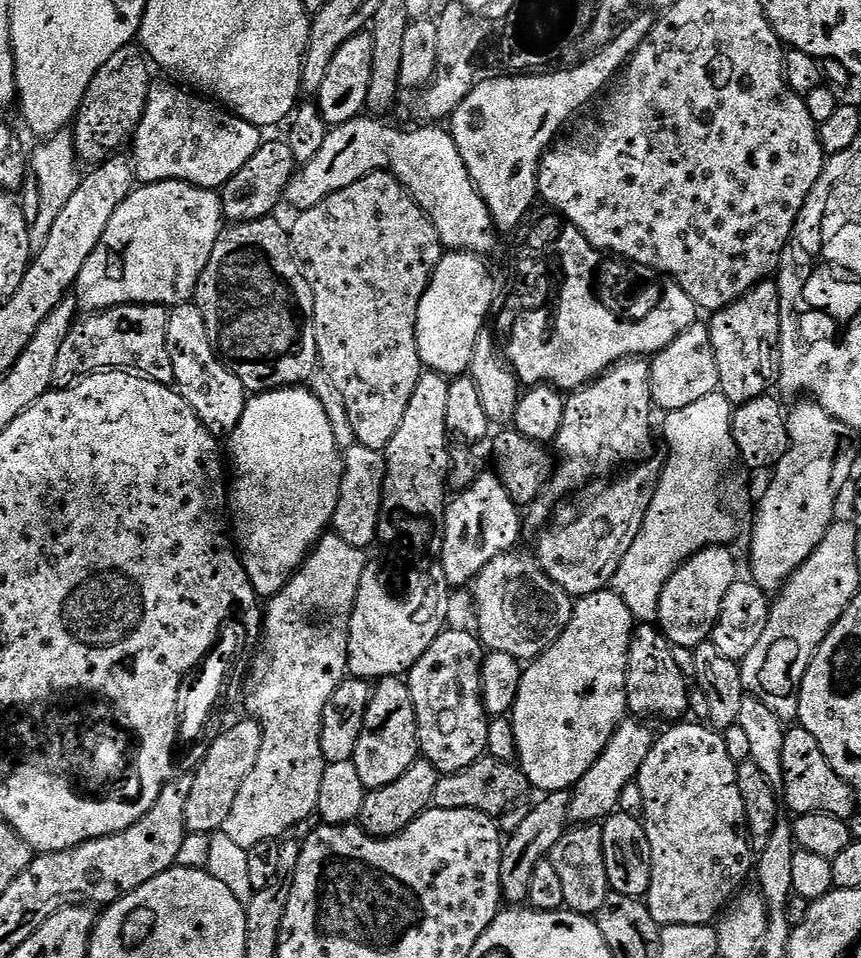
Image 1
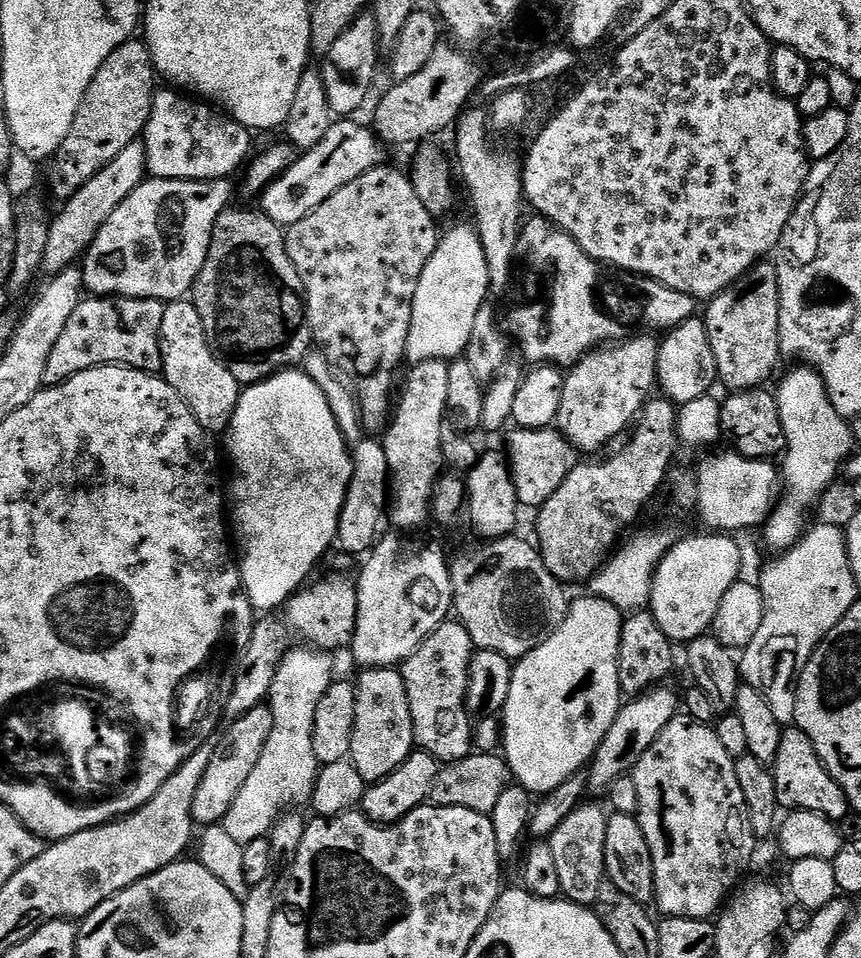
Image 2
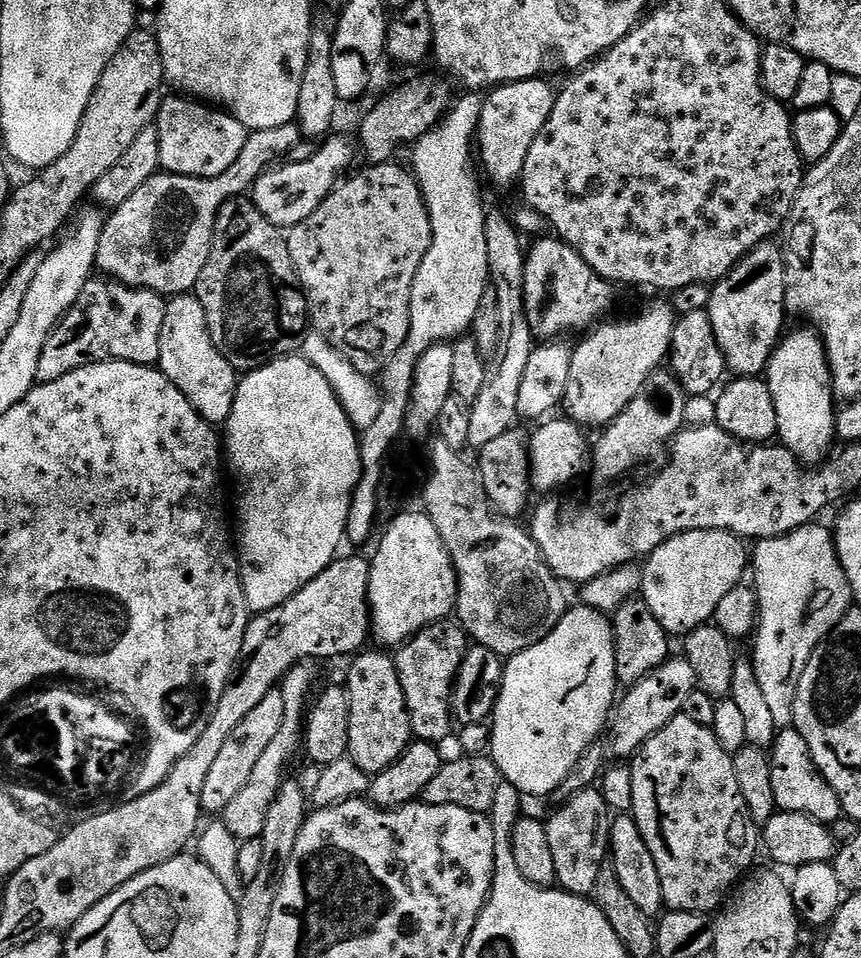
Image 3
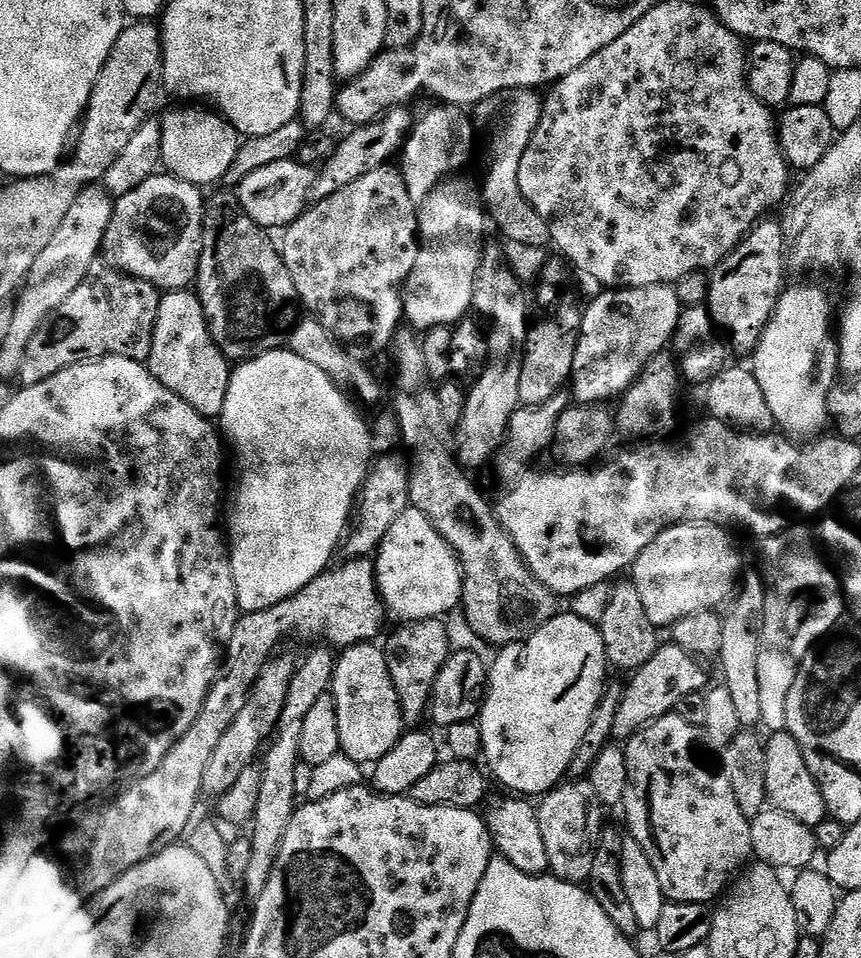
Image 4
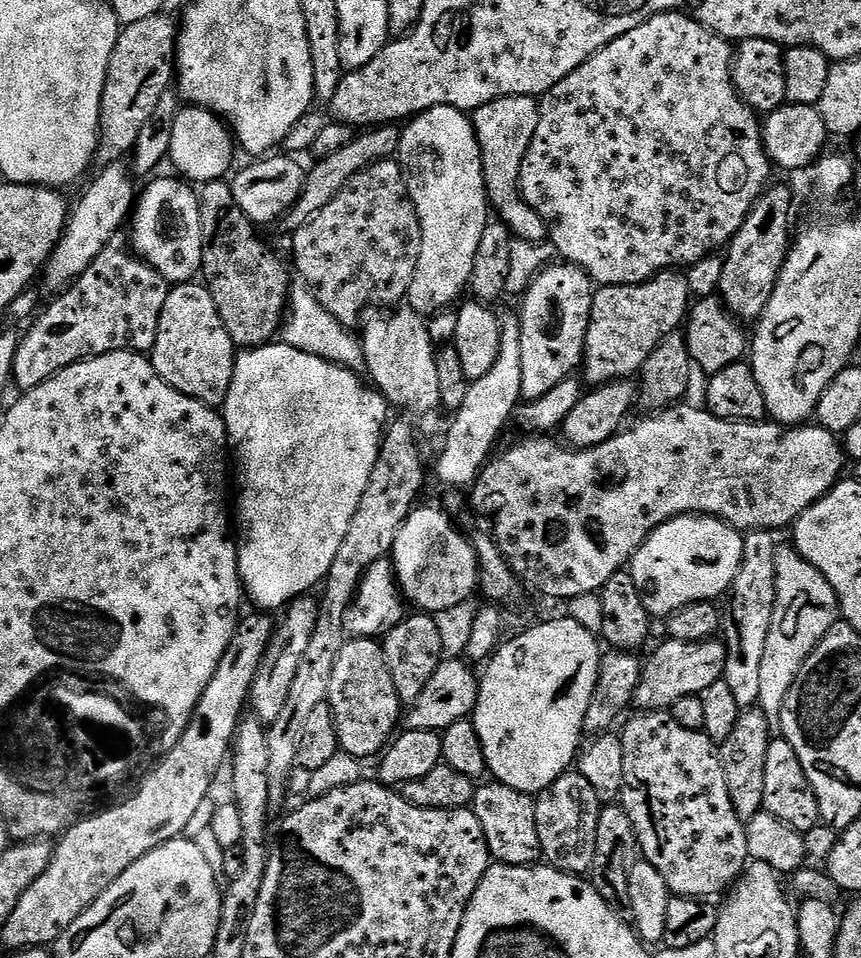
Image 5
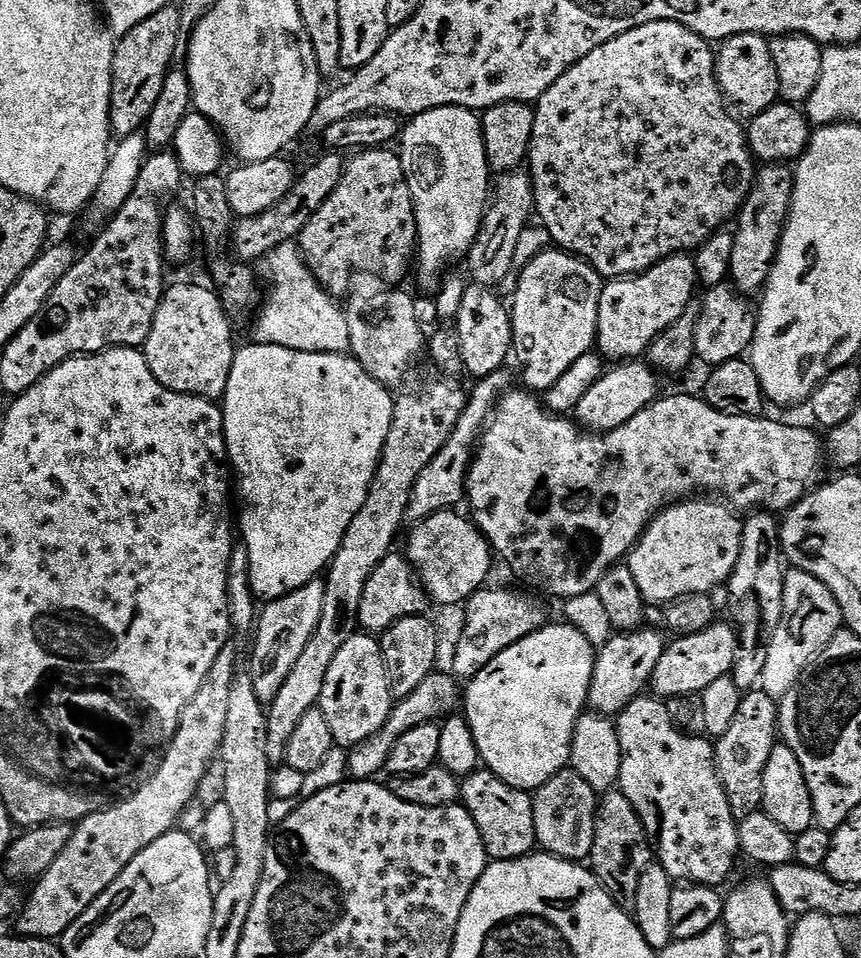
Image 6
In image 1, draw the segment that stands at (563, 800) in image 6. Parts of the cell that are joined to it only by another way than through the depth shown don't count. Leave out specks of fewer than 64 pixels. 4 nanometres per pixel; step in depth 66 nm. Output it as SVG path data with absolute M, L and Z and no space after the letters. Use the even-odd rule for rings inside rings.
M599 823L569 827L568 831L562 834L562 838L558 838L550 857L554 871L558 873L558 879L562 882L564 908L580 916L595 917L612 891L604 861L604 832L600 828L603 827Z

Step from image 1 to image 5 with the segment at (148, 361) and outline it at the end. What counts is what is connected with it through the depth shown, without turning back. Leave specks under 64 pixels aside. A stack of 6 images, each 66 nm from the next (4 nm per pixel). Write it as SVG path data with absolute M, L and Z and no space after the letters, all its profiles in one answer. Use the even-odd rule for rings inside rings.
M113 242L105 246L90 266L86 267L85 272L61 291L53 299L57 300L44 313L41 311L31 321L32 329L26 334L23 333L13 362L12 374L16 388L37 388L51 376L58 375L78 362L92 360L96 356L105 356L111 352L151 353L158 334L158 322L162 318L162 306L166 306L170 285L166 278L162 278L162 274L158 274L156 268L152 268L127 247L119 248L118 244Z

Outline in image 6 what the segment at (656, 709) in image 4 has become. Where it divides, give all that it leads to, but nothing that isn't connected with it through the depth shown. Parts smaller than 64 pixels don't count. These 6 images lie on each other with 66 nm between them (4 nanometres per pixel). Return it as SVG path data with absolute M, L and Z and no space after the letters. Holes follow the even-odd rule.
M713 622L708 628L698 630L689 636L677 635L676 641L673 644L671 641L665 647L662 658L658 658L658 666L654 666L654 674L650 681L651 691L657 697L692 695L695 697L718 678L731 673L735 652L739 648L737 629L731 623L720 623Z

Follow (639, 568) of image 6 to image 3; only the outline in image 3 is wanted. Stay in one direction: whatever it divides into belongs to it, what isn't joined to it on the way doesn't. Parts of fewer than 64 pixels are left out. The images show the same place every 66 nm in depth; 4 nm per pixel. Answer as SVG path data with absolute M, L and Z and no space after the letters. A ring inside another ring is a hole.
M694 530L680 532L648 555L642 564L640 592L669 637L683 638L715 617L719 602L742 584L749 571L750 552L744 547L745 541L729 532Z

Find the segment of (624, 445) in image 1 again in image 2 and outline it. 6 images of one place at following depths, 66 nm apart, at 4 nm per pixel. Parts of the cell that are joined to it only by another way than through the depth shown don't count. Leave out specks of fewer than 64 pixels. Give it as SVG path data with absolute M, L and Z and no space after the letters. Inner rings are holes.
M633 336L636 336L633 340L625 338L601 346L567 369L558 428L581 453L607 449L613 440L623 437L657 387L656 363L660 353L657 337Z

